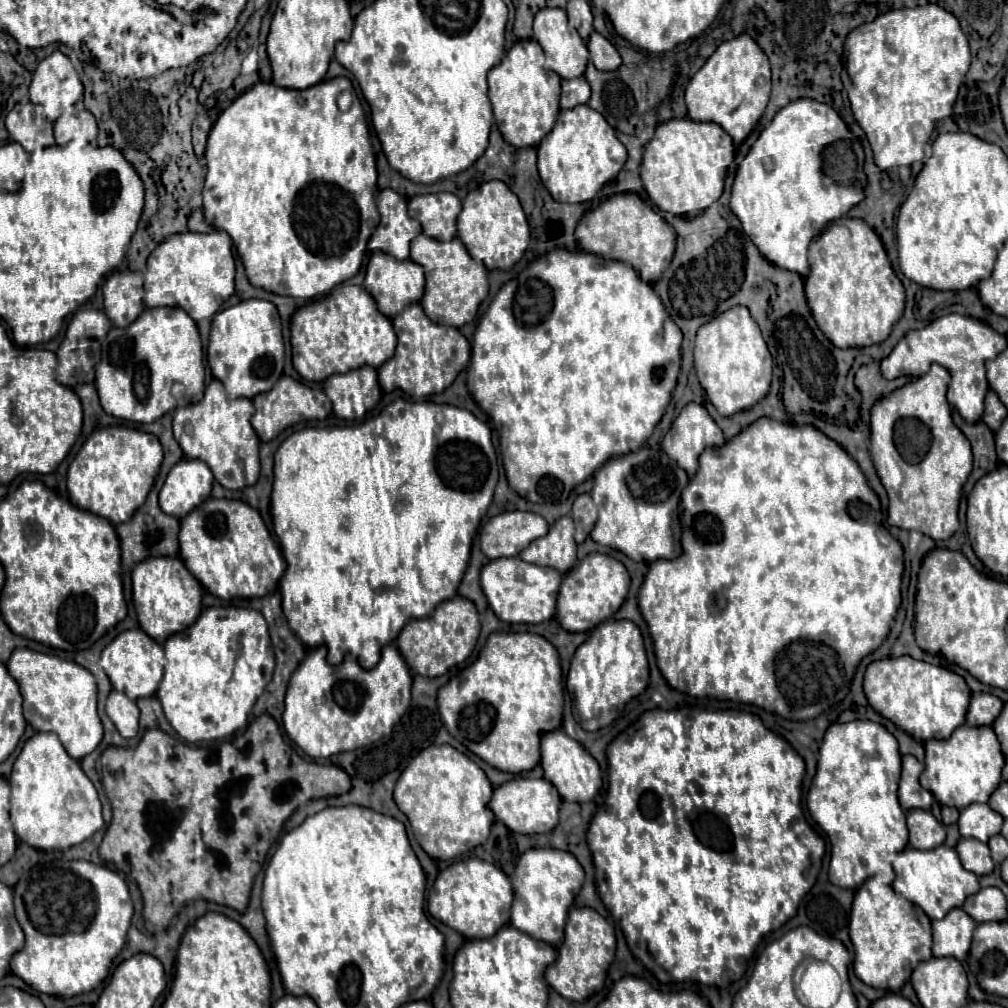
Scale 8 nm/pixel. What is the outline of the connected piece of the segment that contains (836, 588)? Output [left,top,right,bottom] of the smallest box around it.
[639,418,903,720]

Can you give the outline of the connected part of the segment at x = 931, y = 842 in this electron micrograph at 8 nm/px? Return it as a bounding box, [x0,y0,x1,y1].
[907,810,945,850]

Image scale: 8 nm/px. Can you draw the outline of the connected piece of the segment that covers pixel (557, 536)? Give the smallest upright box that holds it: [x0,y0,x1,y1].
[519,516,577,574]

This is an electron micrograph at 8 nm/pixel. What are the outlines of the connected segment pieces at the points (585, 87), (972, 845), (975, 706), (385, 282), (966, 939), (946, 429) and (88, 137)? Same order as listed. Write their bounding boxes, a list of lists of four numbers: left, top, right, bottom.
[[561,76,591,110],[955,838,995,876],[967,692,1003,726],[363,252,425,318],[933,908,975,960],[871,364,973,540],[53,104,97,146]]

